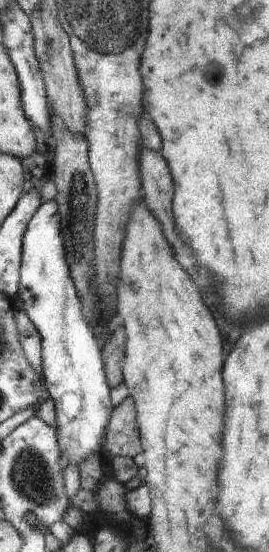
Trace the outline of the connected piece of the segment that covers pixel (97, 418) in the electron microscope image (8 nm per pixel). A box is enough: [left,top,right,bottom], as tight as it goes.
[18,200,113,467]

